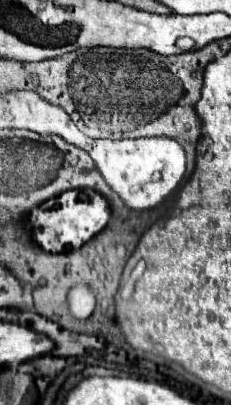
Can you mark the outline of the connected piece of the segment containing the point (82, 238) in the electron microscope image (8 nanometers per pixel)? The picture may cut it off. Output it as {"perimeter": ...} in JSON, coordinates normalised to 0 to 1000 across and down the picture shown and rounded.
{"perimeter":[[[316,467],[316,472],[281,472],[238,491],[212,491],[195,501],[177,501],[169,511],[134,516],[126,526],[126,560],[134,560],[134,580],[152,590],[152,600],[169,600],[195,620],[212,625],[264,625],[290,620],[299,605],[307,610],[351,610],[377,595],[394,595],[394,585],[429,580],[481,546],[489,536],[489,516],[472,506],[472,496],[411,467]]]}

